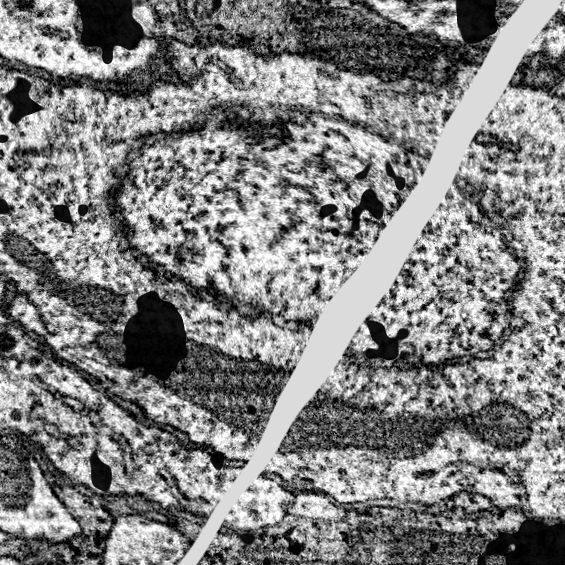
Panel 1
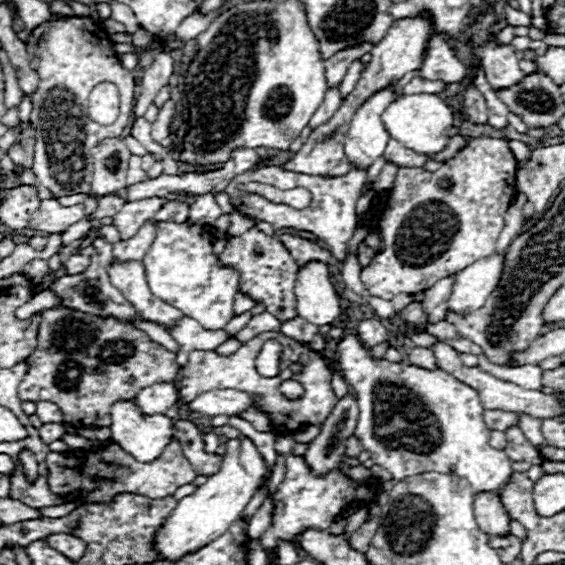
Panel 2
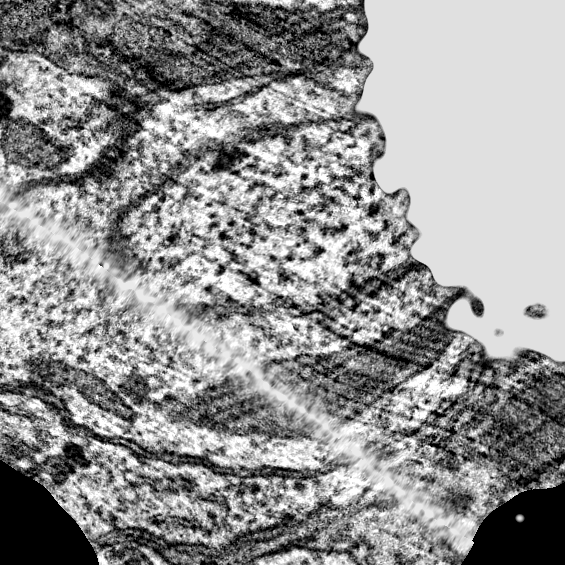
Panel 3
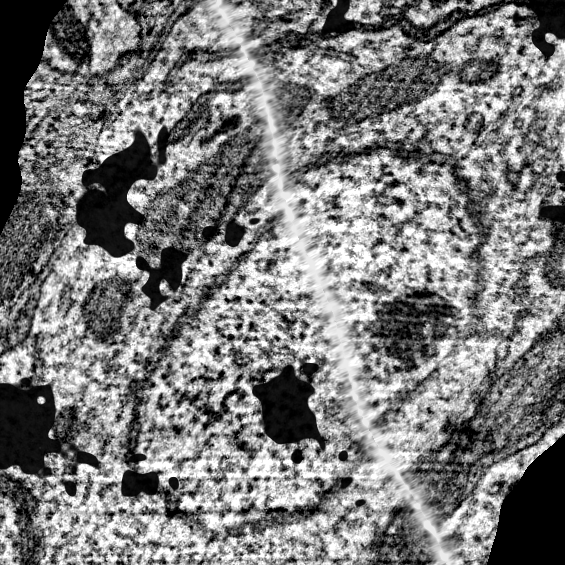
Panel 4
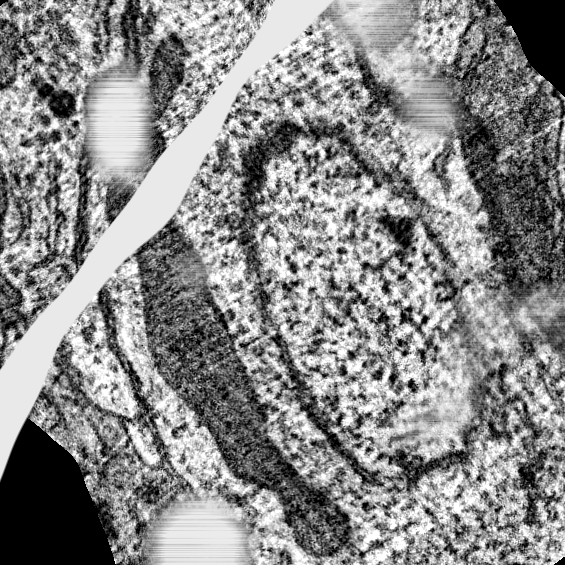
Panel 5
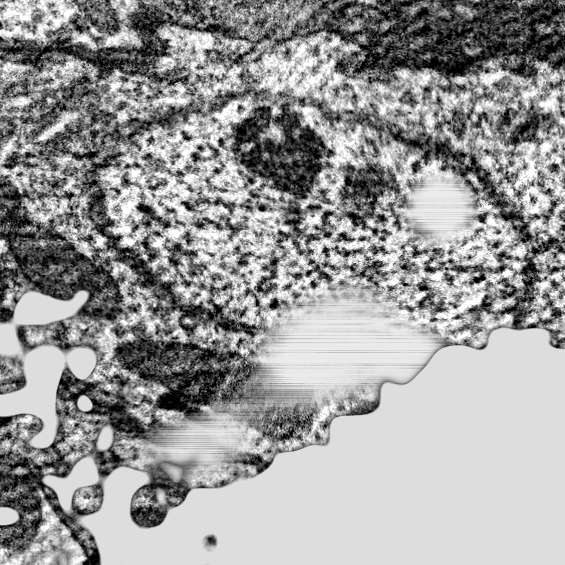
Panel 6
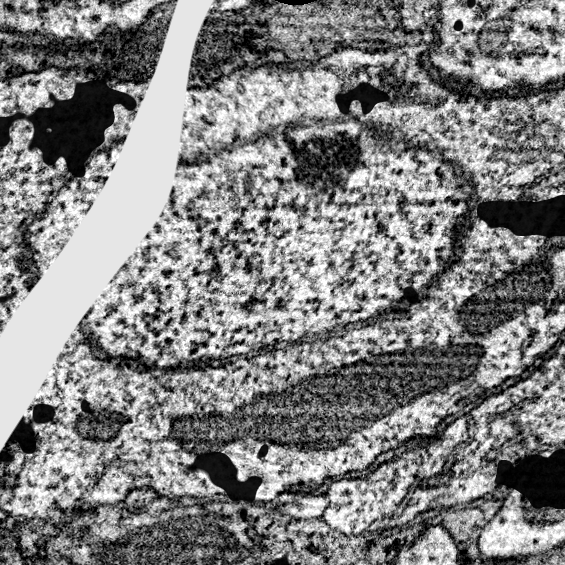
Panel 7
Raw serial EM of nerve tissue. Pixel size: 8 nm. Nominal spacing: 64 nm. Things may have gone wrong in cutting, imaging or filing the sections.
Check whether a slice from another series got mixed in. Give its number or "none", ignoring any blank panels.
2

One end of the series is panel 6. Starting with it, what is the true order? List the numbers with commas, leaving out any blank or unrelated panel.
6, 4, 7, 1, 5, 3

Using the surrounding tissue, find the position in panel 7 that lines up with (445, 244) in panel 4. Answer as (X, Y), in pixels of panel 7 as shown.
(414, 167)

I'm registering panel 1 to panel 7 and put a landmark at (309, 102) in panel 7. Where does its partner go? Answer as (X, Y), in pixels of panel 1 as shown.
(259, 83)

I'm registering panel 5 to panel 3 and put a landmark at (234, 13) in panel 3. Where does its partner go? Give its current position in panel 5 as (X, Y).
(544, 188)

